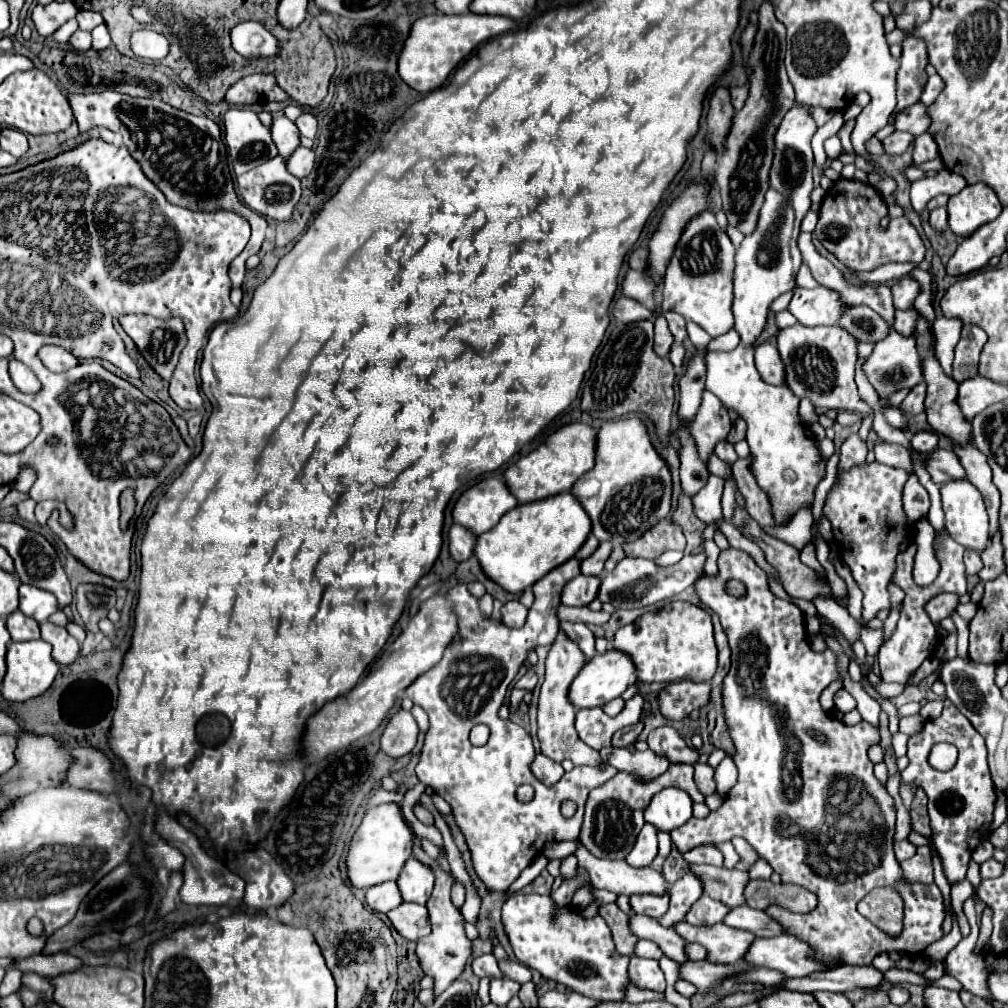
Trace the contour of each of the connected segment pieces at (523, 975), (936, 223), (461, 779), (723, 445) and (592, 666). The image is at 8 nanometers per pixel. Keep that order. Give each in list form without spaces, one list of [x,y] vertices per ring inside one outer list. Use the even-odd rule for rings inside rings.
[[[504,959],[499,961],[501,971],[504,975],[508,975],[510,979],[518,981],[518,983],[524,983],[524,981],[530,981],[530,969],[518,961],[512,961],[512,959]]]
[[[939,207],[932,211],[930,211],[929,215],[929,223],[934,227],[934,229],[938,229],[938,231],[944,231],[946,227],[948,227],[948,213],[945,207]]]
[[[572,557],[544,575],[533,586],[534,602],[522,629],[508,629],[500,621],[484,619],[466,585],[450,587],[446,599],[454,605],[458,635],[444,651],[438,665],[416,677],[406,689],[406,695],[430,717],[430,729],[426,731],[416,775],[424,785],[432,787],[434,793],[450,803],[456,823],[472,851],[474,869],[494,891],[508,889],[514,883],[514,875],[520,875],[522,869],[542,853],[546,841],[576,840],[583,823],[588,793],[616,775],[616,769],[608,765],[574,767],[560,779],[560,783],[546,787],[530,771],[536,755],[530,733],[516,723],[498,717],[506,689],[520,665],[526,661],[526,651],[554,641],[560,627],[556,611],[562,605],[562,589],[578,573],[580,559]],[[478,723],[490,727],[490,739],[484,747],[476,747],[468,739],[470,729]],[[524,783],[530,783],[536,791],[530,803],[520,803],[516,799],[516,789]],[[566,799],[578,805],[572,817],[564,817],[560,811],[560,805]]]
[[[726,440],[718,442],[714,451],[716,455],[724,462],[734,463],[738,459],[734,446]]]
[[[606,651],[604,655],[596,655],[588,665],[580,669],[576,679],[570,683],[568,699],[576,709],[590,709],[590,707],[602,707],[608,701],[620,697],[628,685],[636,683],[636,669],[628,655],[620,651]]]

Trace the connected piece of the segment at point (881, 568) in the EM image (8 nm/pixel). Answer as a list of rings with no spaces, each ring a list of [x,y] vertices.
[[[860,463],[838,473],[838,481],[828,491],[824,515],[832,523],[834,539],[840,545],[840,557],[852,569],[852,577],[864,593],[862,619],[872,621],[880,609],[890,609],[886,585],[892,579],[898,545],[914,541],[912,529],[902,509],[902,489],[908,473],[882,463]]]

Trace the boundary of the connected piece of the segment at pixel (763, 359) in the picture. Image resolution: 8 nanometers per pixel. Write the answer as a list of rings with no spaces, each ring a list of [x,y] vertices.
[[[764,343],[756,349],[756,369],[768,385],[784,385],[784,363],[772,343]]]

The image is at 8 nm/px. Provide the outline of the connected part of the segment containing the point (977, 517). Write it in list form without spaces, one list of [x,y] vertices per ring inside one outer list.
[[[970,481],[944,483],[942,485],[942,505],[946,513],[946,531],[950,533],[950,537],[970,551],[976,551],[976,553],[986,551],[990,543],[990,531],[988,531],[988,513],[986,513],[980,491]]]

